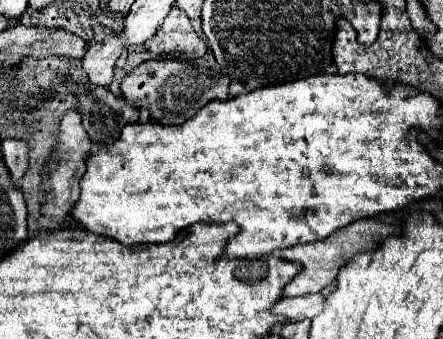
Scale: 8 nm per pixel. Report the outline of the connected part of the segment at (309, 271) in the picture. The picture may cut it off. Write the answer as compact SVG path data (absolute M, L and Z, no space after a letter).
M367 218L367 220L357 220L357 222L349 224L345 230L339 230L337 234L331 234L325 240L317 240L317 242L309 242L309 244L297 244L293 248L283 250L283 252L287 252L287 260L303 264L301 274L297 274L297 278L293 278L293 282L289 282L289 286L285 286L285 296L305 296L305 294L321 292L325 286L329 286L337 280L339 270L355 254L375 250L387 236L397 234L397 232L399 232L399 226L389 226L389 224L379 222L377 218Z

